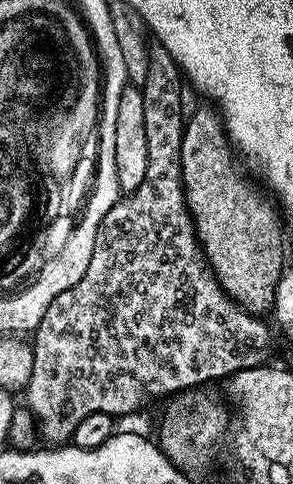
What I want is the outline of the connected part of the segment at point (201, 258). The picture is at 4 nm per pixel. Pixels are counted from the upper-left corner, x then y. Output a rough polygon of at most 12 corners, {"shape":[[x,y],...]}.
{"shape":[[147,46],[141,187],[33,334],[44,442],[269,358],[184,199],[179,64]]}

